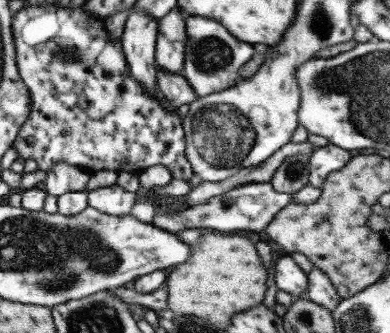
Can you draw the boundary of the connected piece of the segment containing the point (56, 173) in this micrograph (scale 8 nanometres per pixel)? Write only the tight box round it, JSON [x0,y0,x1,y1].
[42,161,90,196]

